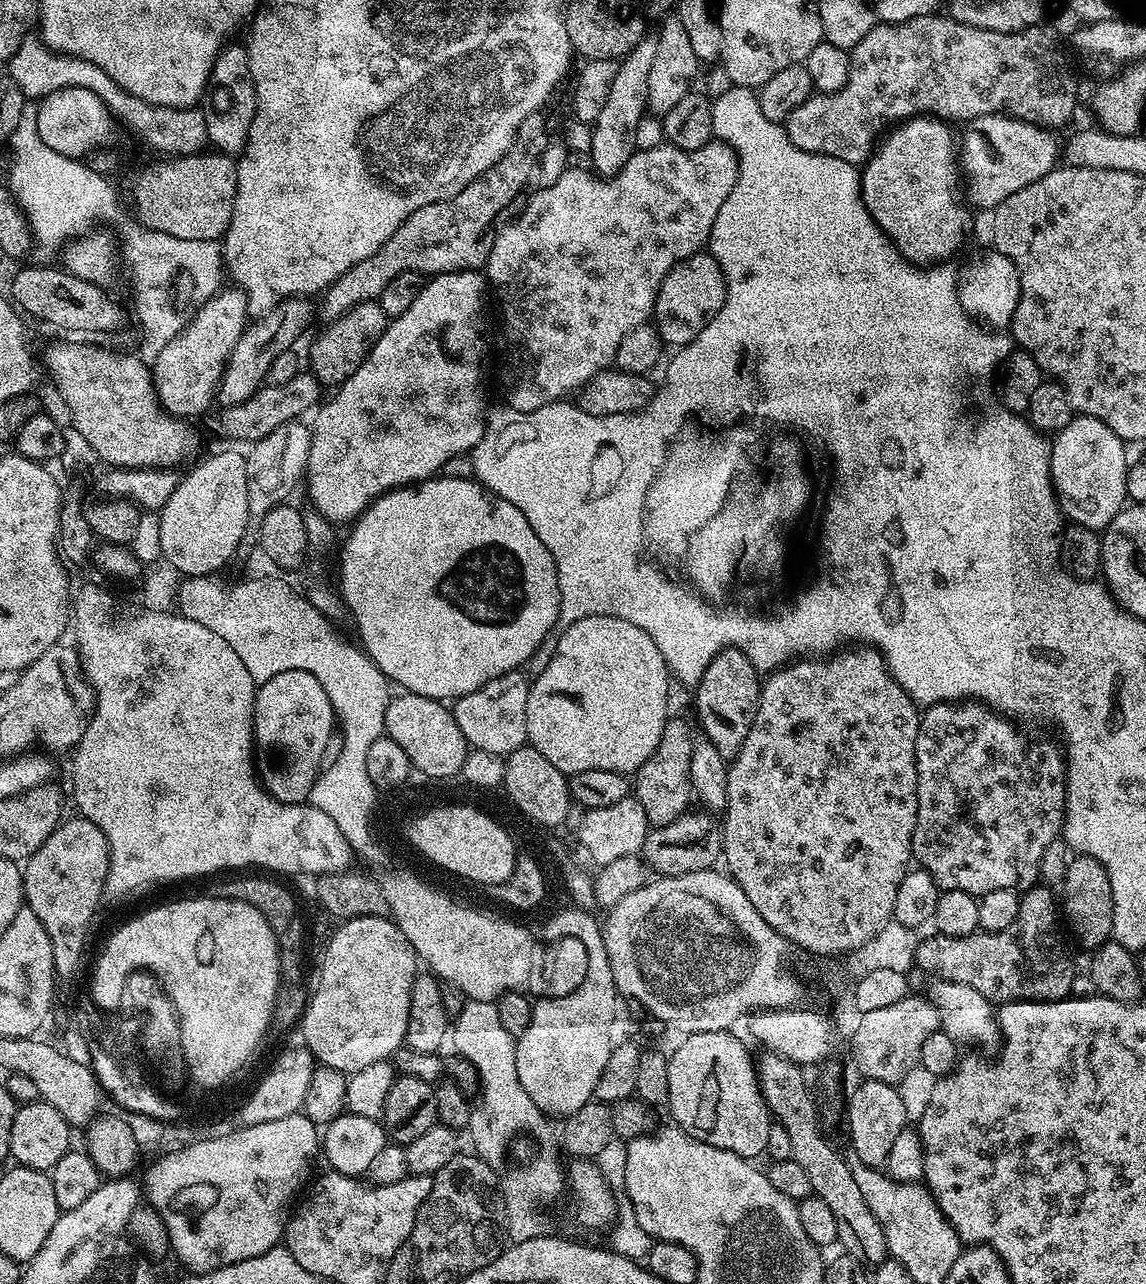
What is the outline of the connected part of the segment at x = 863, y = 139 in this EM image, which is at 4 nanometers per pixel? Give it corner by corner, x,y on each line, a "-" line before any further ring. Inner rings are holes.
938,14
918,16
910,18
902,24
876,22
873,28
869,30
869,33
851,49
850,78
846,78
846,86
842,86
840,92
816,94
806,102
802,102
802,106
795,108
789,114
787,120
783,121
782,127
788,134
788,141
794,146
798,146
798,150
842,158
842,162
857,166
863,165
868,157
872,155
874,149
877,147
878,137
885,129
905,120
912,120
916,116
931,116
945,122
953,122
952,120
971,122
979,116
1013,116
1031,124
1039,124
1042,128
1057,130
1056,128
1062,127
1076,112
1076,76
1072,73
1071,66
1068,65
1068,56
1064,53
1063,46
1060,45
1059,34
1054,29
1048,27
1047,23
1043,23
1023,28
1017,32
995,32
994,30
982,30
974,26
966,26
962,22
951,19
944,14
941,14
941,16
938,16

